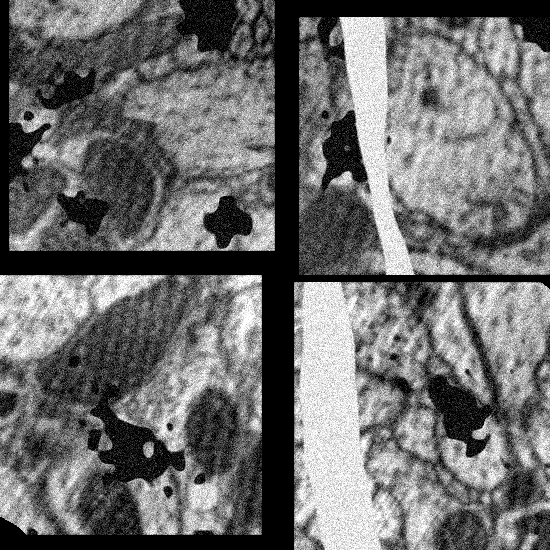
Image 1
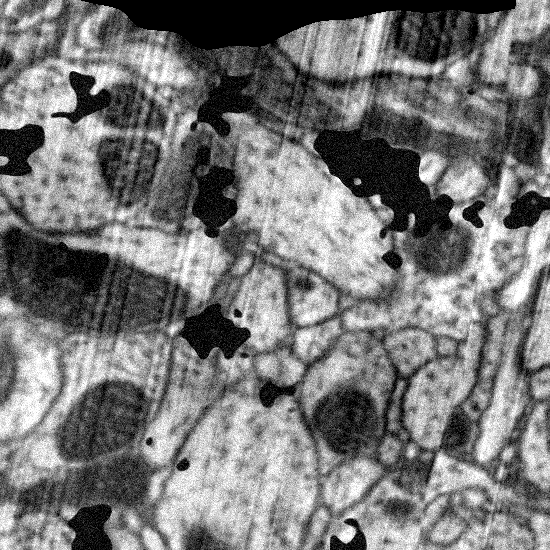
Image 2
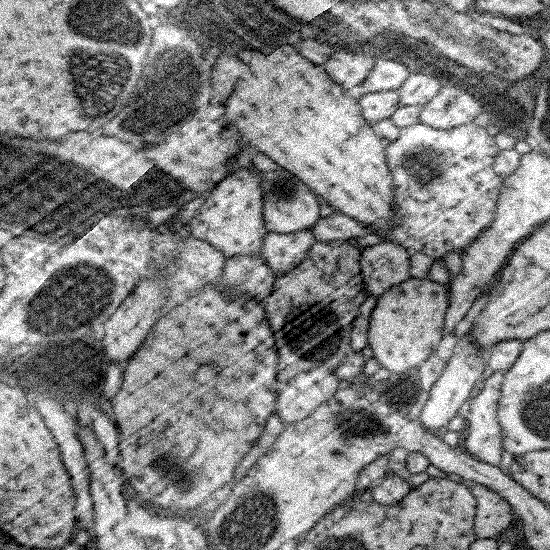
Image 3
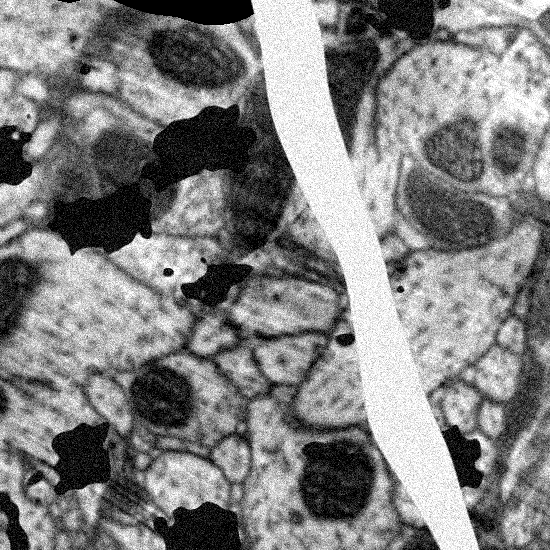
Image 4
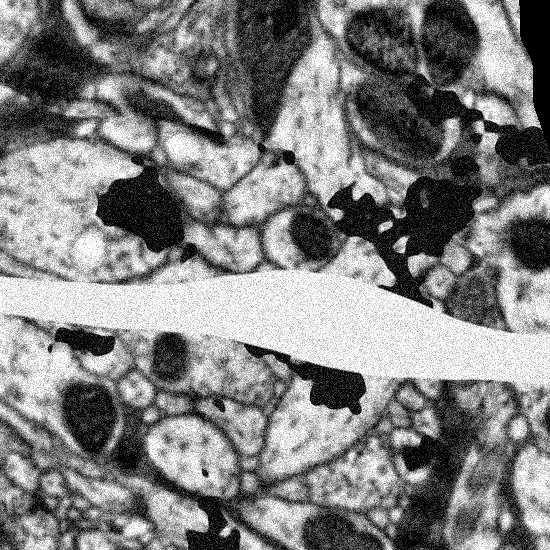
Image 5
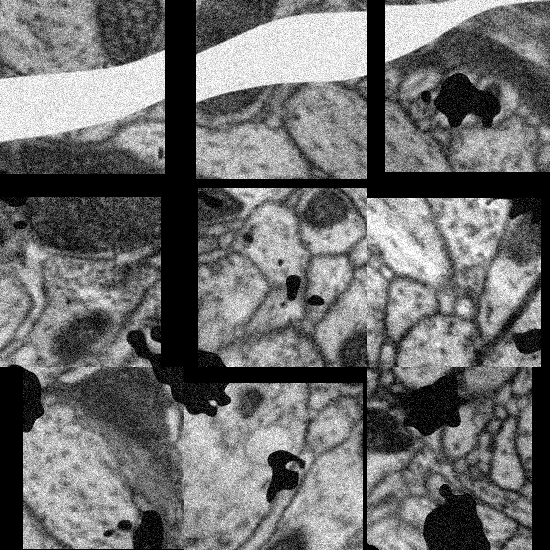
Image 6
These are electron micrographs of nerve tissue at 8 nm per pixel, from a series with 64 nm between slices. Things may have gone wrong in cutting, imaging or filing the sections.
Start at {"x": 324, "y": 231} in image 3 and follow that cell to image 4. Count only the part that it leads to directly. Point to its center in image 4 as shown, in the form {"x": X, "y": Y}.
{"x": 308, "y": 503}

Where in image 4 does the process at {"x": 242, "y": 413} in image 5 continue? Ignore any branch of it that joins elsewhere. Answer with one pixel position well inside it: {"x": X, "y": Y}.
{"x": 232, "y": 456}

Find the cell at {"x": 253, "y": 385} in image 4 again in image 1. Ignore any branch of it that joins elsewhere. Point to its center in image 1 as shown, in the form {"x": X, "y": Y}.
{"x": 384, "y": 519}

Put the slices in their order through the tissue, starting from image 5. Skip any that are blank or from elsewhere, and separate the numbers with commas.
5, 6, 1, 3, 2, 4

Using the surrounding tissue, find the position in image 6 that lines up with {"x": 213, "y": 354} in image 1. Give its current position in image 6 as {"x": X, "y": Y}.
{"x": 145, "y": 290}

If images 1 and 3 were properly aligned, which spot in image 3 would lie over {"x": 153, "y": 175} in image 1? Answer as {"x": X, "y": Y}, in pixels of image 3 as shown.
{"x": 190, "y": 112}

